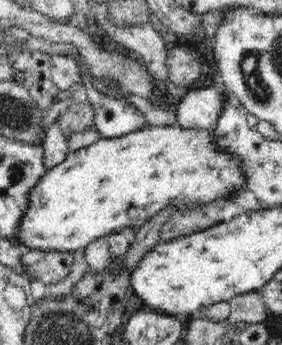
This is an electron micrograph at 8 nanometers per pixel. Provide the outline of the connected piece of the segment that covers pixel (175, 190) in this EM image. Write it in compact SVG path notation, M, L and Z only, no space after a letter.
M178 124L171 126L150 126L145 127L141 131L134 131L127 135L116 138L102 138L87 147L75 150L67 156L67 159L60 166L54 167L44 175L44 180L36 186L32 193L32 203L30 205L28 215L24 217L24 243L19 243L22 247L33 249L60 249L63 251L80 251L86 245L89 245L96 239L106 237L131 227L137 231L143 227L154 215L157 215L165 208L171 208L173 212L186 210L191 208L200 208L202 205L223 203L226 200L236 199L241 192L249 188L249 174L247 172L247 161L236 153L235 149L228 149L224 142L220 141L219 133L216 133L215 127L201 129L196 126L181 126Z

